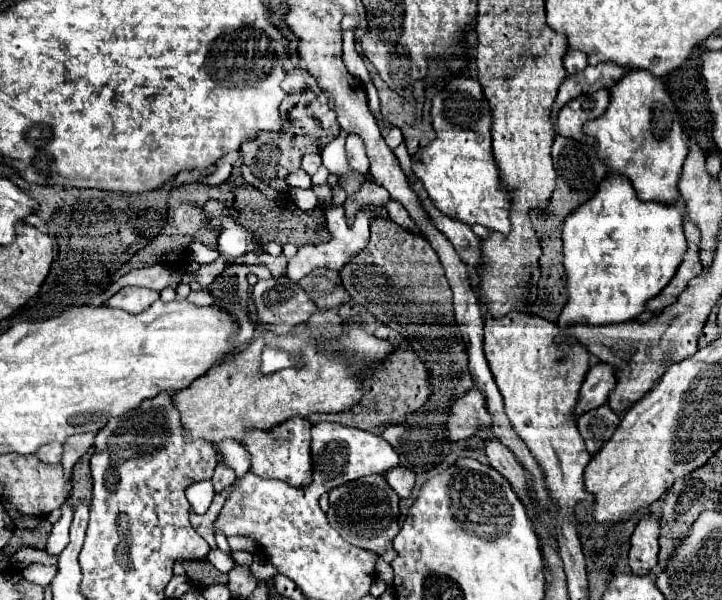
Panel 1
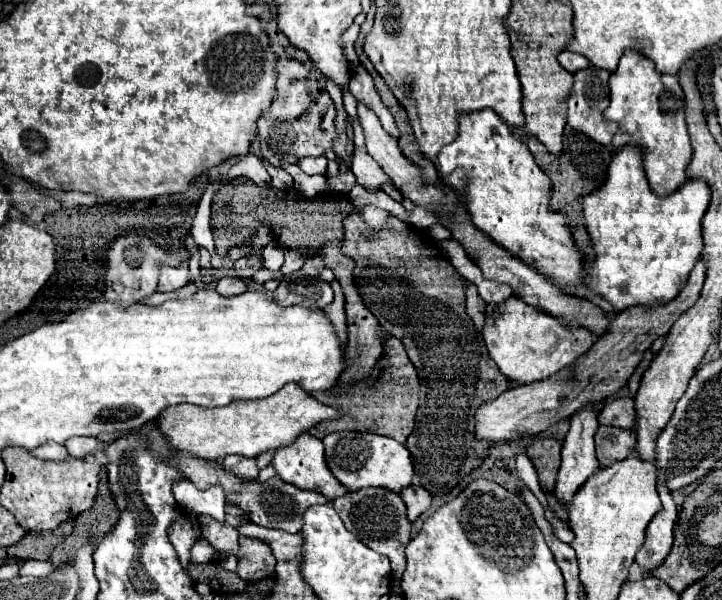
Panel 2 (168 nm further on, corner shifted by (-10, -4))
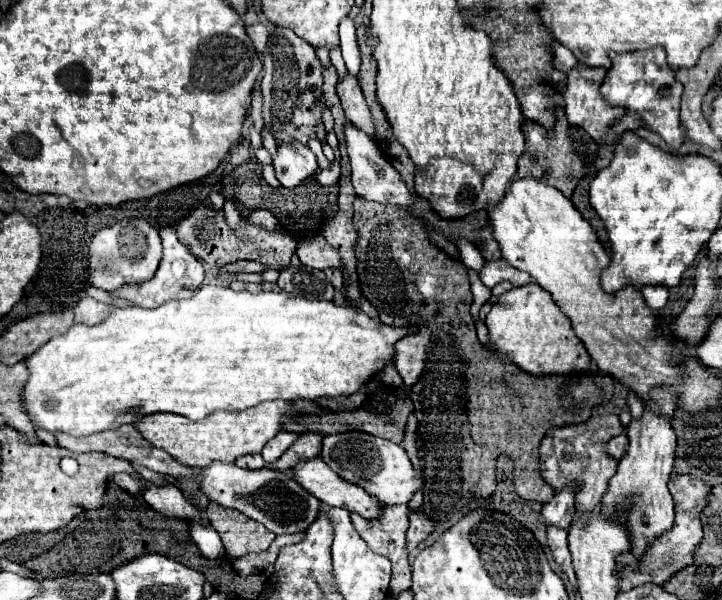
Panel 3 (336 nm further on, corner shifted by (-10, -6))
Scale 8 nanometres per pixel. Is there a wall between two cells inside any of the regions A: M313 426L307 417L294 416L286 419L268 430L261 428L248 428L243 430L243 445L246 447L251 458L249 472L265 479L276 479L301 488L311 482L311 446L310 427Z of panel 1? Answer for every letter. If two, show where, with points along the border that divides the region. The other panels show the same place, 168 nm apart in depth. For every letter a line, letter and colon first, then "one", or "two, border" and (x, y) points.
A: one

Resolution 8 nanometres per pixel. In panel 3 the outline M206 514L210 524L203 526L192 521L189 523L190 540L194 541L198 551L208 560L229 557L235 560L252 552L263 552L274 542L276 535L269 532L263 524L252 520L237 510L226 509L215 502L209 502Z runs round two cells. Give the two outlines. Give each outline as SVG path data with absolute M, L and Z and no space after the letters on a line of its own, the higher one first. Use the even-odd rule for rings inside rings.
M215 502L206 508L211 526L218 532L225 555L235 560L252 552L263 552L274 542L276 535L263 524L237 510L226 509Z
M192 521L189 523L190 540L194 541L198 551L208 560L225 557L225 549L221 538L213 526L203 526Z

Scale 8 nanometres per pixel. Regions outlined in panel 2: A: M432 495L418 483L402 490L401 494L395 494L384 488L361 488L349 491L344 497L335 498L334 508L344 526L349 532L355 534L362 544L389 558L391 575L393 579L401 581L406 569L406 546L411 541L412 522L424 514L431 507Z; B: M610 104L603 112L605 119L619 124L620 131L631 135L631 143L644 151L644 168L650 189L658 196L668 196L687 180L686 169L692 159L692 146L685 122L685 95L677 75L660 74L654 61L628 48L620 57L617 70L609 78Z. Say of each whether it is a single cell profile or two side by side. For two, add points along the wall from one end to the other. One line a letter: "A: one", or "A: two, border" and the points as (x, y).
A: two, border (401, 494), (400, 496), (410, 523)
B: one

